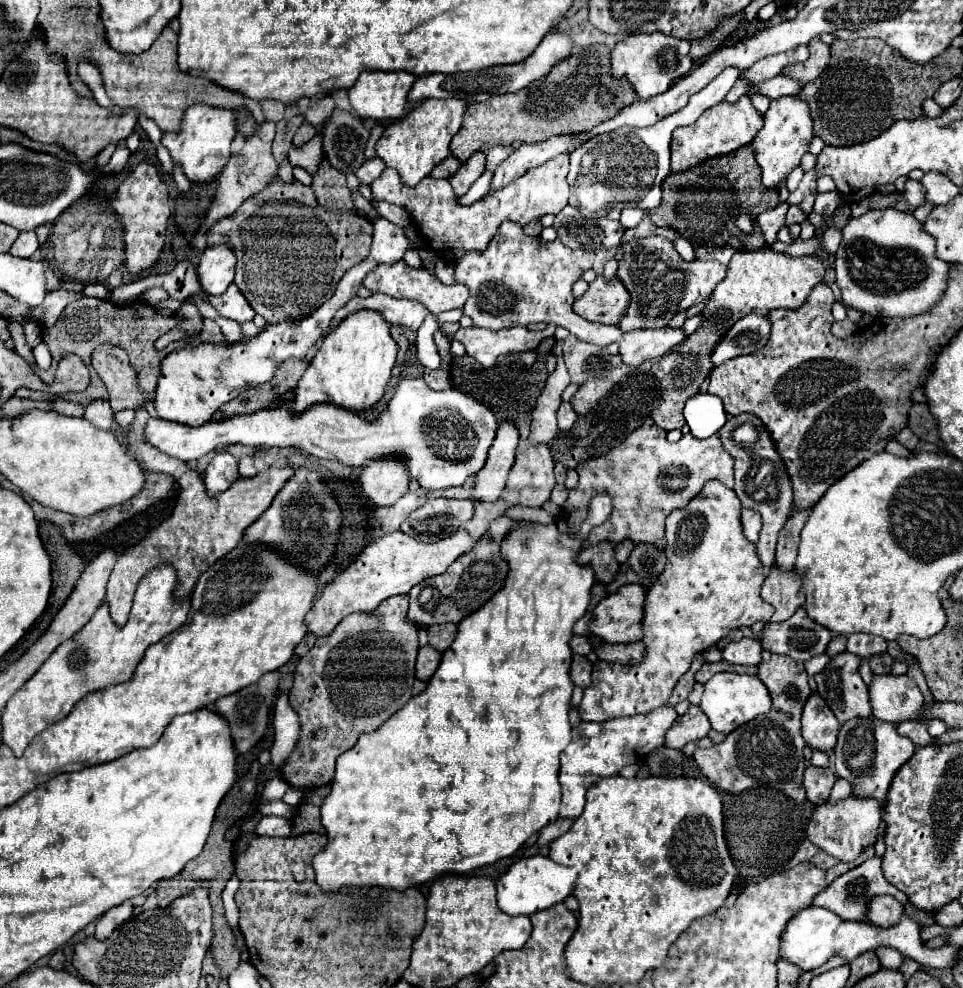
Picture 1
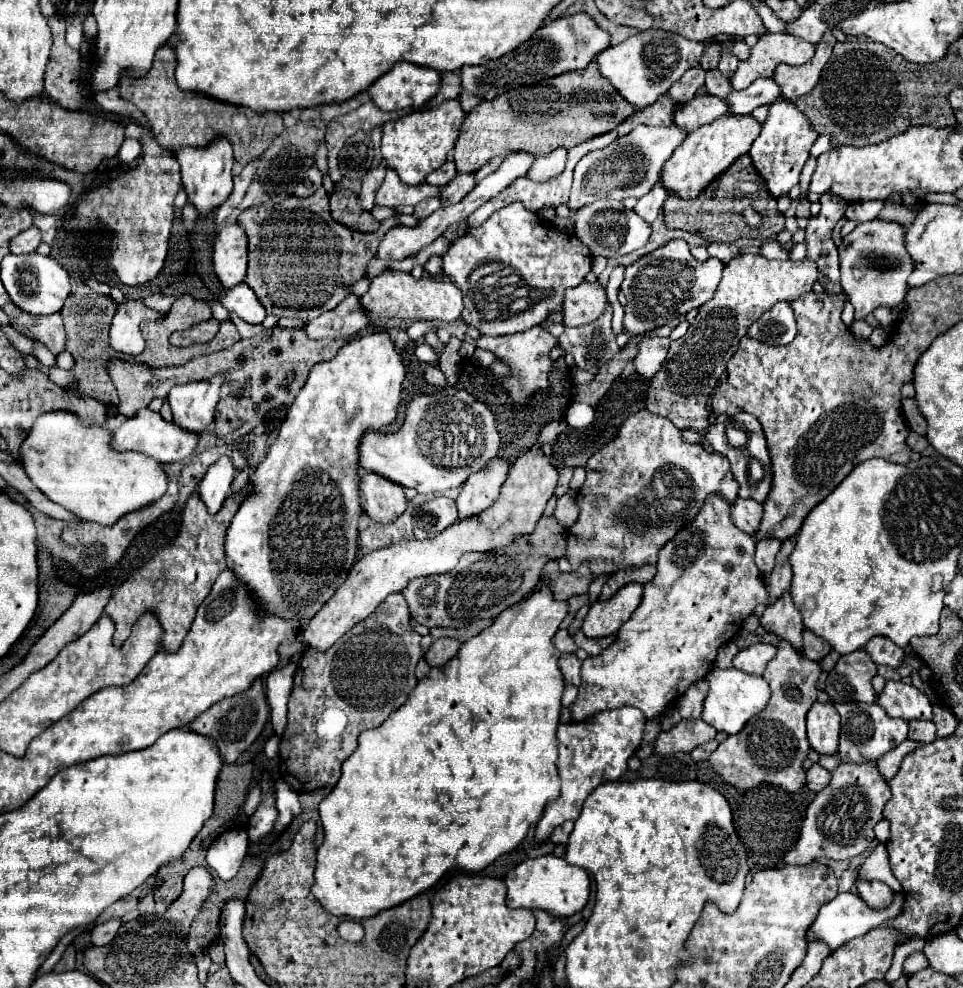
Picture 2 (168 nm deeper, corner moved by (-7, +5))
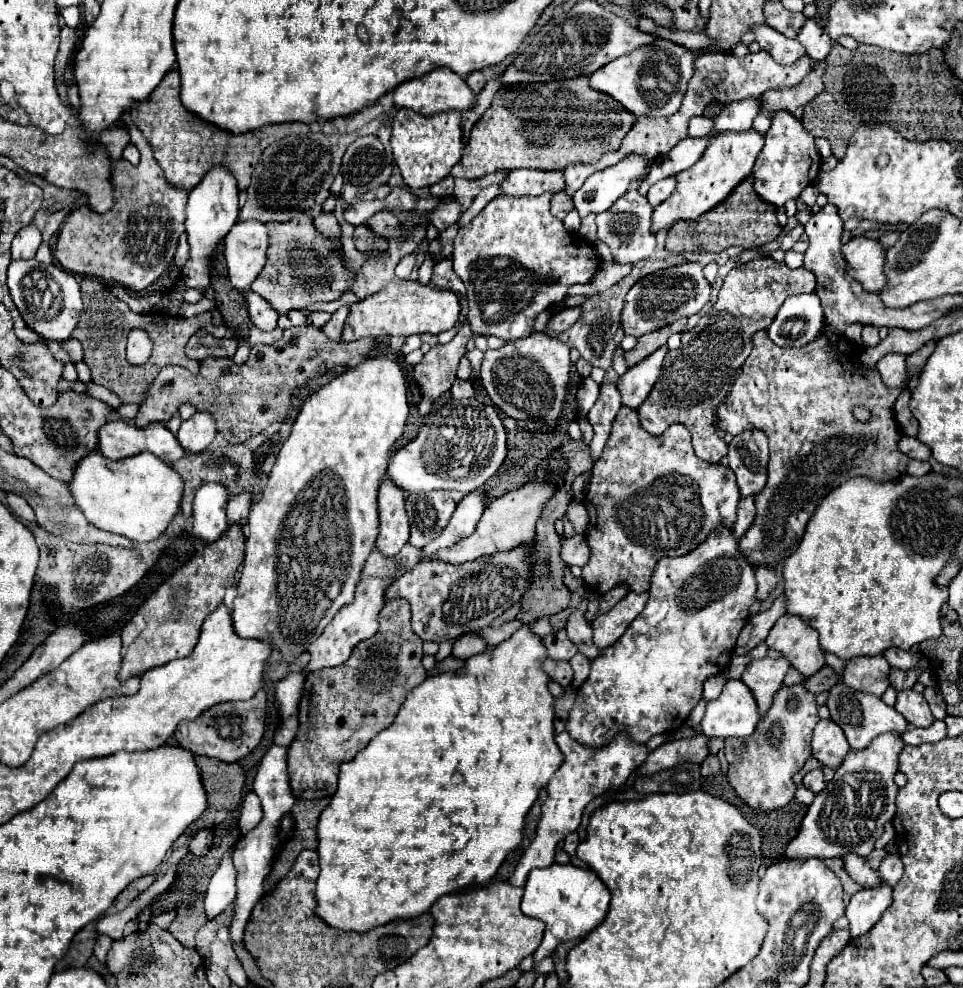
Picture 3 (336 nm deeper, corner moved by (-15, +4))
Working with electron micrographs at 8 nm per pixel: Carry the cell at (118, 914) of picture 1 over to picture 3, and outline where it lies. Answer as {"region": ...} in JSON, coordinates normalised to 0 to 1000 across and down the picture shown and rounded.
{"region":[[[110,945],[102,947],[102,951],[100,951],[100,960],[98,960],[98,966],[100,966],[100,970],[102,970],[104,974],[110,972],[110,966],[112,966],[116,953],[118,953],[118,951],[116,951],[114,947],[110,947]]]}

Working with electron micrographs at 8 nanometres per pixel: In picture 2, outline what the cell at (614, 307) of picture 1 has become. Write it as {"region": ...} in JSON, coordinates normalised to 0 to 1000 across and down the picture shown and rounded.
{"region":[[[602,286],[596,293],[590,293],[586,299],[586,309],[584,309],[584,329],[586,331],[602,331],[615,323],[619,323],[619,319],[623,319],[623,315],[627,315],[627,307],[629,307],[629,295],[621,288],[621,286]]]}

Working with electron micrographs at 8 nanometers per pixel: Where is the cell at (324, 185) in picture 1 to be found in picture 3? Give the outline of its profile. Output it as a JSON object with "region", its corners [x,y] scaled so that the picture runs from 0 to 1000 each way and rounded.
{"region":[[[376,227],[368,231],[368,249],[374,255],[397,255],[403,251],[403,243],[397,239],[390,239],[386,231]]]}

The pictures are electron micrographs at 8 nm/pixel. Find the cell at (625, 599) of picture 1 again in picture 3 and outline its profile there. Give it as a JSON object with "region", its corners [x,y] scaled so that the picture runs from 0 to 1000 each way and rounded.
{"region":[[[652,599],[636,617],[619,623],[615,630],[617,636],[617,652],[621,656],[636,654],[648,638],[654,634],[654,630],[669,617],[673,609],[673,599]]]}

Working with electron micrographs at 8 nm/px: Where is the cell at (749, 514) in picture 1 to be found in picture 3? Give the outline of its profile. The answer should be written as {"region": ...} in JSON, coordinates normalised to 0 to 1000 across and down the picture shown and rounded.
{"region":[[[775,502],[768,506],[766,510],[766,524],[764,524],[764,530],[762,530],[762,540],[768,545],[773,543],[773,538],[781,532],[785,524],[785,512],[783,512],[783,502]]]}

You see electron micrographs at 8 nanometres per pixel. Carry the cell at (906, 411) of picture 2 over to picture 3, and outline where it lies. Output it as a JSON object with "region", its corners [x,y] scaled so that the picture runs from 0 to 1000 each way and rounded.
{"region":[[[939,395],[928,409],[928,421],[941,441],[951,441],[953,439],[953,425],[949,423],[943,407],[945,407],[945,397]]]}

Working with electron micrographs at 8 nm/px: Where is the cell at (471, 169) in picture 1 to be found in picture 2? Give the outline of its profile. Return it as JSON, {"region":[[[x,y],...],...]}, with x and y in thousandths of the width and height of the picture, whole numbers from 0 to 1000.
{"region":[[[476,175],[476,177],[465,185],[465,189],[461,189],[459,195],[457,195],[459,210],[465,210],[465,207],[471,207],[471,205],[480,203],[480,201],[486,197],[486,193],[490,193],[490,189],[492,189],[492,177],[490,177],[490,175],[486,175],[486,177]]]}

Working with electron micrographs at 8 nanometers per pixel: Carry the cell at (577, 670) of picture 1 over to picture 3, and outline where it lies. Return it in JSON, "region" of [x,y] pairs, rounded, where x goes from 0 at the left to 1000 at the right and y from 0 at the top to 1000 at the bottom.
{"region":[[[567,668],[565,670],[565,678],[567,678],[567,682],[575,688],[575,690],[579,690],[579,692],[584,692],[584,694],[592,694],[594,690],[596,690],[596,678],[594,678],[594,674],[592,674],[592,670],[586,670],[586,668]]]}

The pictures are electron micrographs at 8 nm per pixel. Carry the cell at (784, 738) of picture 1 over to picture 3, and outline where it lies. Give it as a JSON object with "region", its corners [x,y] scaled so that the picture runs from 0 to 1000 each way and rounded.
{"region":[[[835,692],[810,694],[795,725],[787,731],[785,739],[777,747],[754,747],[754,785],[764,804],[781,818],[806,820],[816,816],[827,802],[825,783],[833,779],[835,771],[843,765],[843,739],[849,725],[847,704],[835,696]]]}

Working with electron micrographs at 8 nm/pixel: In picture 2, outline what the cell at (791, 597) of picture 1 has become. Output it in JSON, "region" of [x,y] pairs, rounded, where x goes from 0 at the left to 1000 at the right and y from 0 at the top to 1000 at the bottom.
{"region":[[[814,602],[810,610],[795,614],[789,631],[795,639],[804,641],[806,645],[820,651],[825,657],[833,659],[833,639],[835,639],[833,622],[831,618],[827,618],[820,602]]]}

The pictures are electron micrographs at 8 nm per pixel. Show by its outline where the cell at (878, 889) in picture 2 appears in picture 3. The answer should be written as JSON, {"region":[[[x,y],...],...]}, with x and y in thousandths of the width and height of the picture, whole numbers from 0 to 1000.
{"region":[[[879,864],[876,874],[879,874],[879,883],[885,887],[885,891],[889,891],[897,899],[910,899],[910,895],[914,895],[914,891],[916,891],[912,887],[912,883],[906,881],[903,874],[899,872],[899,868],[895,868],[895,866]]]}

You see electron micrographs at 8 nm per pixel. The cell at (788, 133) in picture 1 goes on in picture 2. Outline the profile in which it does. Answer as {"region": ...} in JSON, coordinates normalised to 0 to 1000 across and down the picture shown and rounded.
{"region":[[[808,100],[804,106],[800,106],[798,118],[791,124],[791,135],[783,143],[777,157],[781,161],[785,175],[793,181],[795,191],[802,199],[808,201],[816,197],[831,183],[831,173],[841,159],[841,149],[845,143],[847,143],[847,133],[843,133],[843,127],[839,124],[837,116],[825,104]]]}

